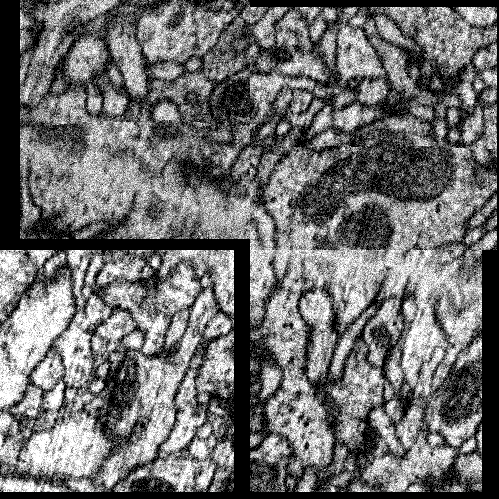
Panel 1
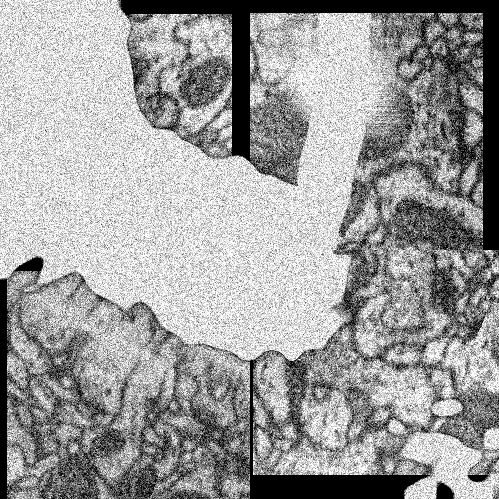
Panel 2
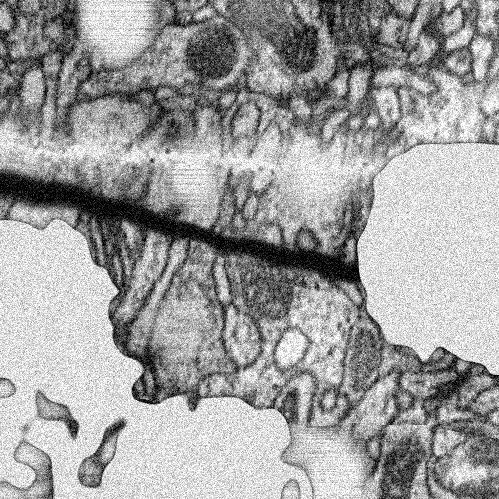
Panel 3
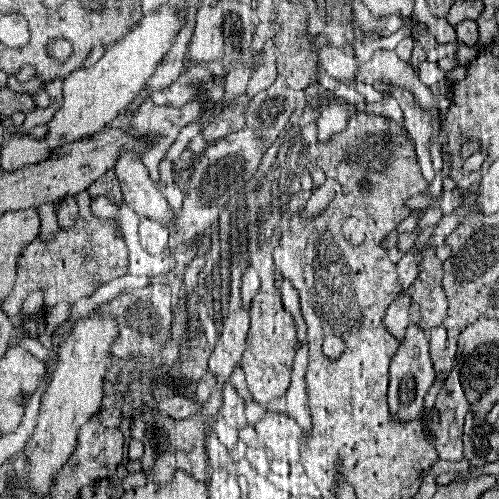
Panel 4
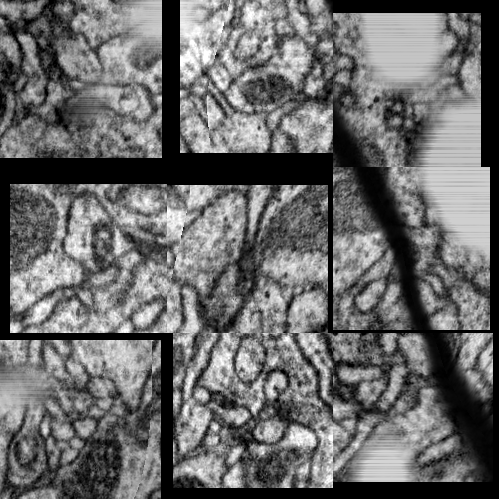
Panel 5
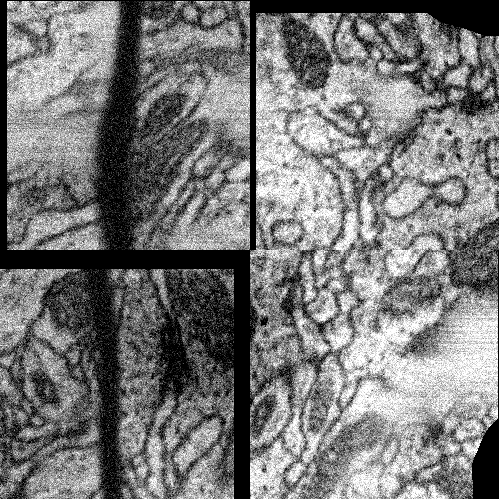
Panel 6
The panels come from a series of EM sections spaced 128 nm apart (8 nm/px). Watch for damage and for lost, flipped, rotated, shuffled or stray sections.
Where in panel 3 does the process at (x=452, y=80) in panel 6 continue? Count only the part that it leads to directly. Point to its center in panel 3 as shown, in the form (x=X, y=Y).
(x=459, y=41)

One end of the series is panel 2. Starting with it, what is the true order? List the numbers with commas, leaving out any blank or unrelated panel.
2, 5, 1, 4, 6, 3

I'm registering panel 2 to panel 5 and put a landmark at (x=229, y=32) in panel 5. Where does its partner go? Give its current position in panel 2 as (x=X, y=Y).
(x=382, y=285)

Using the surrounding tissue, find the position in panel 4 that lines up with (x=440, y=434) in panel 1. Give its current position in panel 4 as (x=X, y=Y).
(x=482, y=454)

